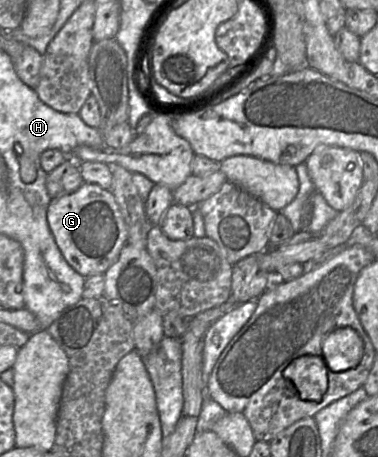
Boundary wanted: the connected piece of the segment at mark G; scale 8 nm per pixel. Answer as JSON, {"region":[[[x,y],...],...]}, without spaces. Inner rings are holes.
{"region":[[[84,182],[75,192],[54,198],[47,210],[47,221],[63,257],[85,278],[105,274],[128,240],[128,230],[111,190]]]}

